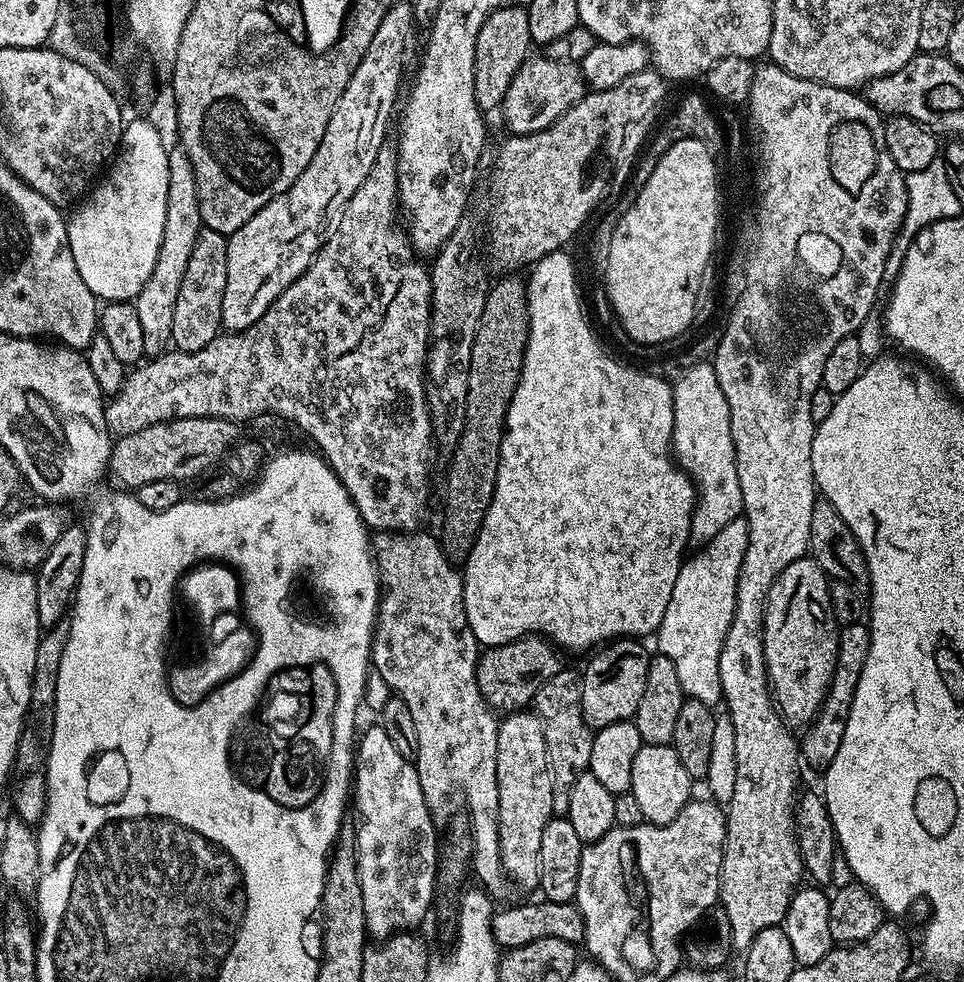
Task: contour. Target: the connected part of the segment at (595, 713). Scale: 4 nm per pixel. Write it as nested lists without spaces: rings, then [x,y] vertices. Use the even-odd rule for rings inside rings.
[[[620,638],[607,646],[601,647],[596,657],[582,668],[580,689],[582,690],[582,714],[592,729],[605,728],[614,722],[632,720],[638,710],[638,702],[642,702],[642,694],[646,690],[646,674],[648,673],[649,650],[643,648],[636,638]]]

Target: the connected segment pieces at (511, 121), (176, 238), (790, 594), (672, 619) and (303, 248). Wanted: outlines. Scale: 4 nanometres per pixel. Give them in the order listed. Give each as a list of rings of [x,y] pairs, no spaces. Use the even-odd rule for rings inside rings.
[[[536,55],[525,60],[518,74],[514,74],[507,81],[508,89],[504,92],[504,120],[509,128],[507,131],[517,136],[534,134],[550,127],[586,93],[584,75],[580,73],[579,64],[554,62],[549,56]]]
[[[176,146],[169,151],[168,169],[170,186],[166,190],[166,226],[162,226],[162,246],[158,246],[158,258],[154,262],[154,270],[150,270],[150,278],[146,278],[146,286],[138,290],[134,301],[138,318],[142,321],[144,350],[148,354],[159,353],[165,347],[163,344],[167,345],[171,341],[174,302],[178,302],[178,290],[182,290],[182,274],[186,274],[190,253],[193,252],[194,242],[198,242],[198,234],[202,230],[198,182],[194,178],[194,166],[183,148]]]
[[[811,558],[790,562],[770,586],[764,603],[764,664],[768,667],[768,682],[772,699],[783,719],[789,725],[807,726],[824,703],[824,695],[834,674],[840,628],[832,613],[830,577]]]
[[[741,518],[718,530],[710,542],[697,547],[678,570],[666,614],[654,633],[658,652],[674,662],[674,674],[682,682],[689,700],[716,706],[722,700],[722,678],[718,674],[718,658],[736,609],[738,574],[748,545],[748,521]]]
[[[397,2],[382,18],[382,26],[378,26],[374,39],[366,50],[366,58],[358,62],[358,70],[346,82],[346,90],[342,98],[338,98],[338,106],[334,106],[334,114],[330,114],[330,122],[326,126],[326,134],[322,134],[322,142],[310,158],[310,166],[302,170],[302,174],[293,182],[282,198],[266,202],[250,222],[228,237],[228,257],[226,258],[226,294],[222,294],[221,325],[229,333],[241,332],[258,318],[266,314],[266,310],[282,293],[295,282],[312,264],[325,240],[328,239],[346,202],[366,182],[366,174],[370,174],[370,166],[374,166],[374,158],[378,158],[381,148],[385,147],[384,131],[388,128],[388,119],[392,116],[392,107],[396,104],[396,95],[400,92],[400,79],[404,76],[404,51],[408,48],[408,35],[412,32],[411,3]]]

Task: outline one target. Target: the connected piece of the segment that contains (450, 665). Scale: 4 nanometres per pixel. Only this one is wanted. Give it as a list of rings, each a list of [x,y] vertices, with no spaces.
[[[413,530],[410,532],[376,532],[371,537],[374,549],[374,559],[378,569],[378,585],[380,588],[380,603],[376,610],[372,643],[370,645],[370,664],[378,674],[389,684],[391,691],[410,709],[410,718],[414,718],[414,727],[418,734],[418,754],[414,758],[418,782],[422,782],[422,794],[426,798],[428,806],[432,810],[438,809],[439,804],[447,802],[451,796],[461,792],[464,795],[464,804],[468,807],[470,817],[470,831],[472,834],[472,862],[470,865],[474,876],[480,879],[479,887],[492,897],[493,901],[504,902],[510,889],[508,875],[504,873],[500,847],[498,846],[498,774],[496,763],[498,762],[498,716],[489,708],[478,688],[476,677],[476,662],[478,657],[478,645],[474,634],[470,630],[470,622],[466,618],[466,606],[464,605],[464,578],[459,567],[447,560],[443,553],[439,539],[425,530]]]

